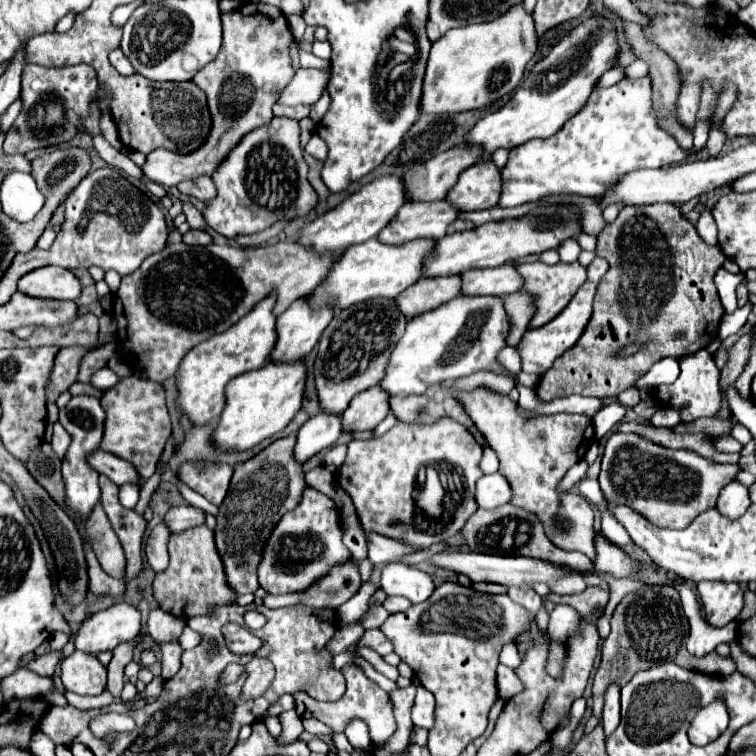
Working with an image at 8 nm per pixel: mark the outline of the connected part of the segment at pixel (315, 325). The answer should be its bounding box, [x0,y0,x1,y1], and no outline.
[270,299,332,361]

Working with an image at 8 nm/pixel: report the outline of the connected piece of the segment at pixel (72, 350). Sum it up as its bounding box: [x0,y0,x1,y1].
[46,347,86,403]

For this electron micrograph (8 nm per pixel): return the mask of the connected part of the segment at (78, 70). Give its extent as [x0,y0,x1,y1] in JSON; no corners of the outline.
[4,65,98,155]

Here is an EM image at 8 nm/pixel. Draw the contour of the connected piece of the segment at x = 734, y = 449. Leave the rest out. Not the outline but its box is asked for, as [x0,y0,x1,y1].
[712,435,742,453]

